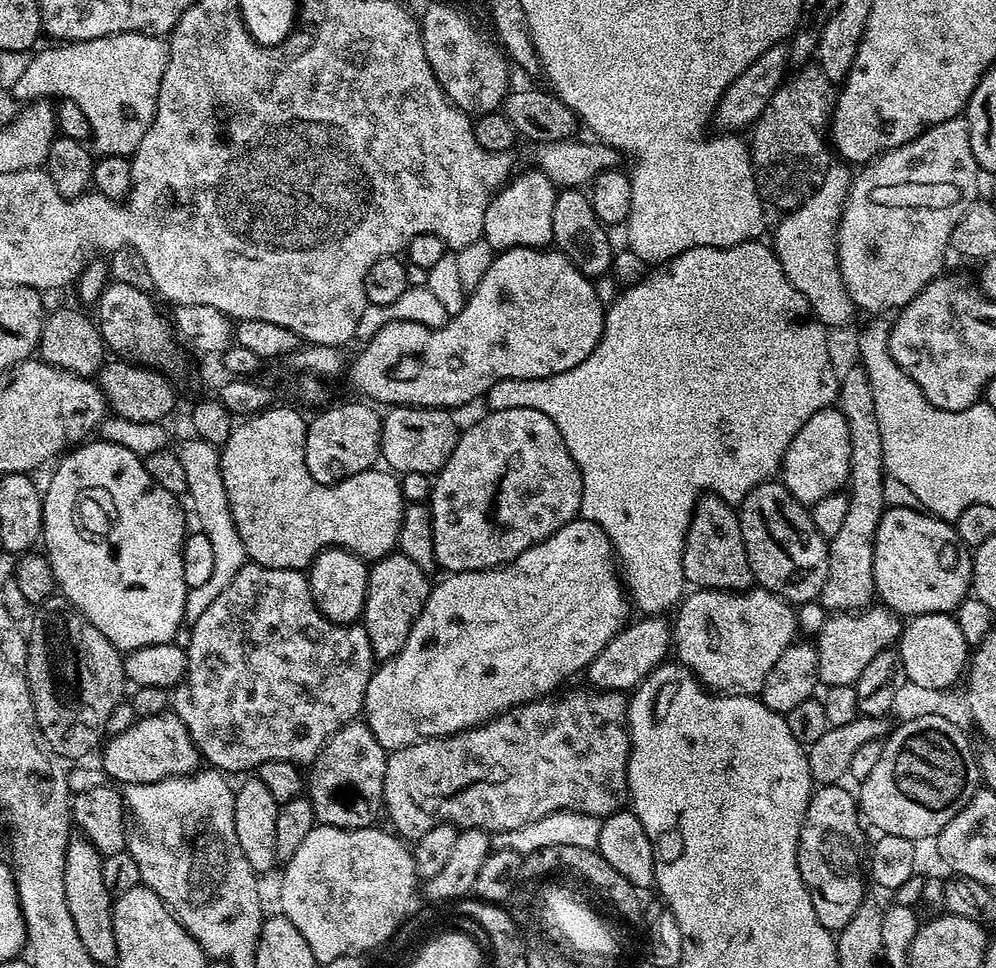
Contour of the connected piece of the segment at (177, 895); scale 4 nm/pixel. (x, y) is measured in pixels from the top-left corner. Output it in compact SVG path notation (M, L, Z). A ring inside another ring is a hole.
M197 770L190 776L172 776L169 780L162 782L150 782L149 784L126 784L123 785L122 795L124 797L124 807L130 817L130 827L128 830L128 842L126 851L138 862L138 874L143 887L154 890L158 898L164 900L166 907L170 909L176 920L193 936L202 946L207 945L208 940L208 920L256 920L260 922L265 919L266 911L260 905L260 884L258 873L255 872L250 862L246 860L246 855L242 852L242 847L238 844L237 831L234 828L234 802L235 791L233 785L228 785L229 777L216 770Z

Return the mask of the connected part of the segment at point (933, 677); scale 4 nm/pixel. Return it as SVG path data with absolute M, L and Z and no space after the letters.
M935 612L934 614L922 614L911 617L903 625L900 639L898 641L898 651L902 658L902 666L906 666L908 684L917 684L920 688L948 688L956 679L965 675L970 663L970 645L966 638L962 638L962 630L958 626L955 615L947 612Z

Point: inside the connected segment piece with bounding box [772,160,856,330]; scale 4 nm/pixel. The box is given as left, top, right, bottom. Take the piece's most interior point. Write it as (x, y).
(805, 239)

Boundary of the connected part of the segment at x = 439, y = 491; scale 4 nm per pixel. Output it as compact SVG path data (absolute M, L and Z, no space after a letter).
M511 408L510 410L489 411L488 416L476 420L468 429L461 431L456 437L456 445L450 454L450 458L435 473L432 482L432 495L430 507L432 509L432 525L434 526L434 556L437 565L445 573L454 572L484 572L487 568L499 568L509 564L518 554L530 550L538 542L542 542L547 536L553 536L562 526L566 526L571 520L580 516L580 503L582 502L582 474L580 468L574 462L570 450L566 450L566 442L562 442L562 434L558 434L558 426L542 414L542 410L530 410L529 408Z

